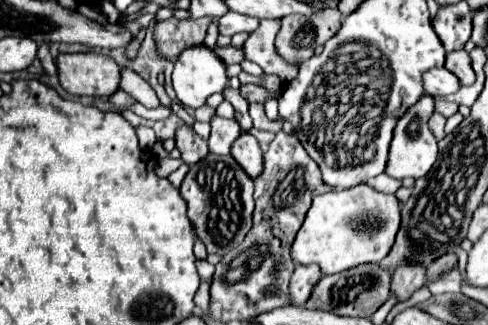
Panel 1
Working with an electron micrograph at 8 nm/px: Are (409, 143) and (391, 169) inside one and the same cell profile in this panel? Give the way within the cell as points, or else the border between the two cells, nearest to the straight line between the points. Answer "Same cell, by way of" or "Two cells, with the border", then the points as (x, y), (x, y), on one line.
Same cell, by way of (406, 159)

